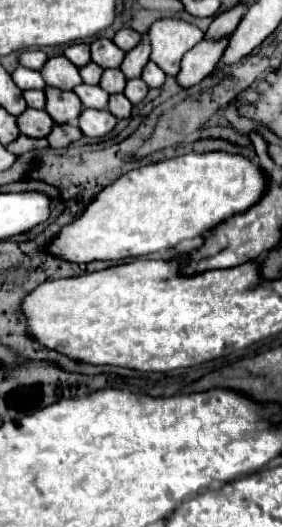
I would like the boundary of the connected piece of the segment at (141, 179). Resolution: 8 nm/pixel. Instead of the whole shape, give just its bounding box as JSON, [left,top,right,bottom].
[44,151,266,263]

